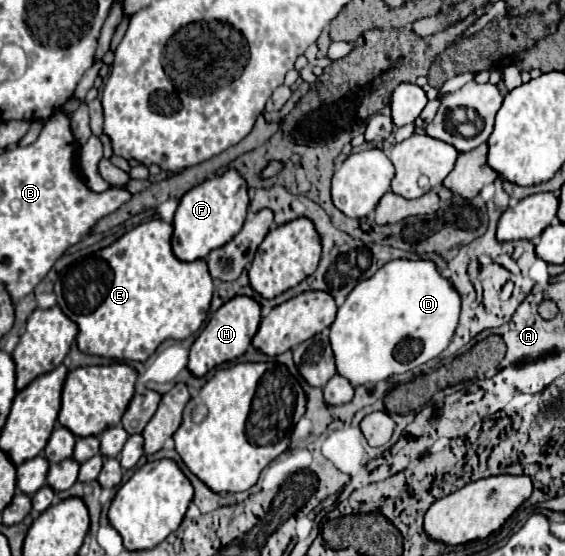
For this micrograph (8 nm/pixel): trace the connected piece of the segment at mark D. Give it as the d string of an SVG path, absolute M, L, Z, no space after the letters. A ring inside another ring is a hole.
M390 261L378 269L374 277L358 283L338 309L336 321L330 327L336 371L346 377L352 387L406 373L434 359L450 345L458 317L460 295L452 283L438 273L432 261ZM406 347L410 349L408 353L416 357L408 359L408 353L404 353Z

